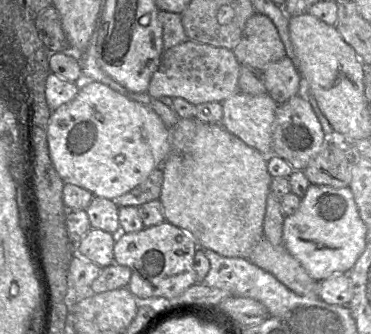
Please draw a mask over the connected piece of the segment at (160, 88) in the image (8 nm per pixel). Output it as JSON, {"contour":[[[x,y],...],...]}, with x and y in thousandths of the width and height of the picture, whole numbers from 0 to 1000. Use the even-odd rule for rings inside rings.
{"contour":[[[507,117],[439,156],[396,275],[415,296],[437,287],[491,293],[526,317],[563,305],[601,308],[644,272],[647,195],[628,150]]]}

